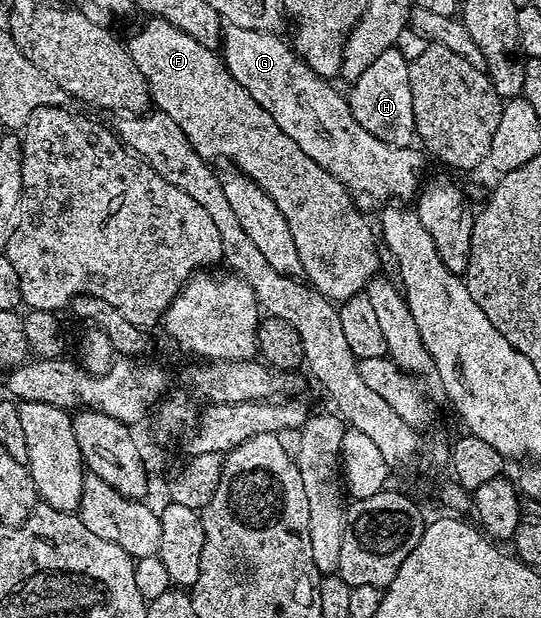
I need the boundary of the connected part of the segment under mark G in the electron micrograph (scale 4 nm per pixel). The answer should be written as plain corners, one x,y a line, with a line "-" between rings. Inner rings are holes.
227,27
220,55
232,78
236,78
236,82
272,114
280,130
349,191
376,198
394,197
400,202
417,195
420,186
417,177
424,168
425,153
414,146
393,147
368,133
360,122
356,122
349,99
343,93
341,96
329,79
315,74
278,34

